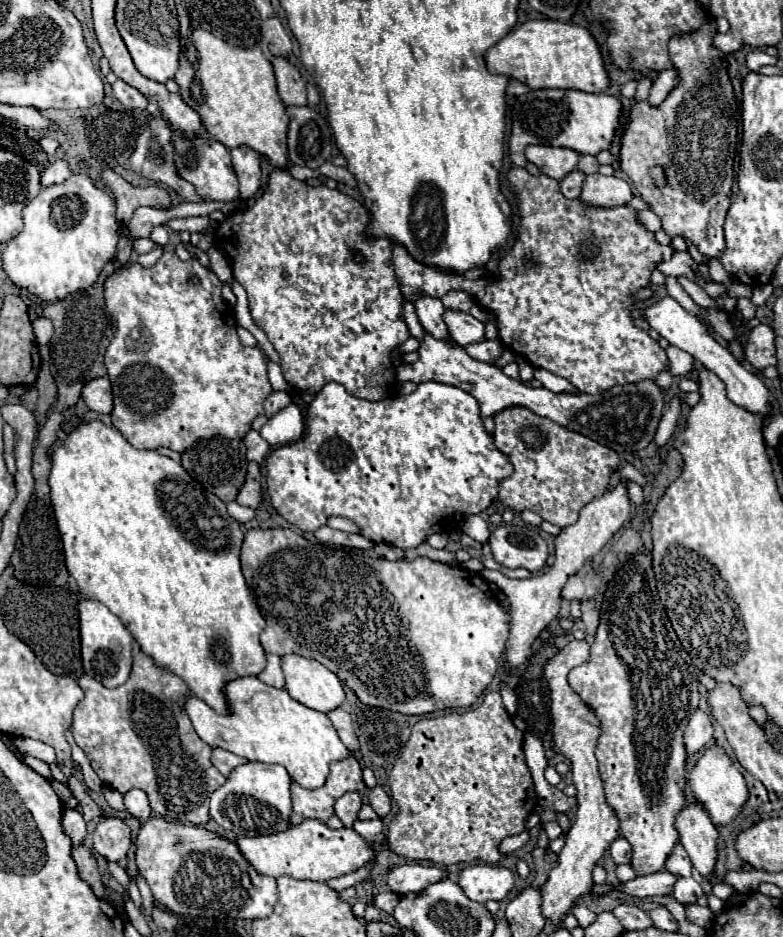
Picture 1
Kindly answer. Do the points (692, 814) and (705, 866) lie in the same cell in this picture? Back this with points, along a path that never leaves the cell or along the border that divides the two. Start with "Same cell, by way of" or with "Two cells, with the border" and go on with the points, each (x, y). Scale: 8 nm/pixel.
Same cell, by way of (699, 826), (701, 841)

